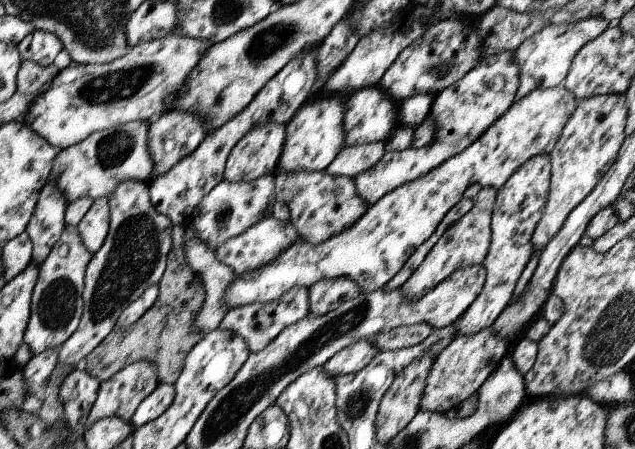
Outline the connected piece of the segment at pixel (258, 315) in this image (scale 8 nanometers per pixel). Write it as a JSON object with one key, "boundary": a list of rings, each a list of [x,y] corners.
{"boundary":[[[303,286],[291,287],[287,293],[283,293],[279,299],[269,301],[269,303],[251,303],[251,305],[241,305],[235,309],[229,309],[225,319],[221,321],[219,329],[227,329],[241,335],[247,342],[250,353],[255,353],[265,349],[271,341],[289,325],[301,321],[303,317],[309,315],[309,288]]]}

